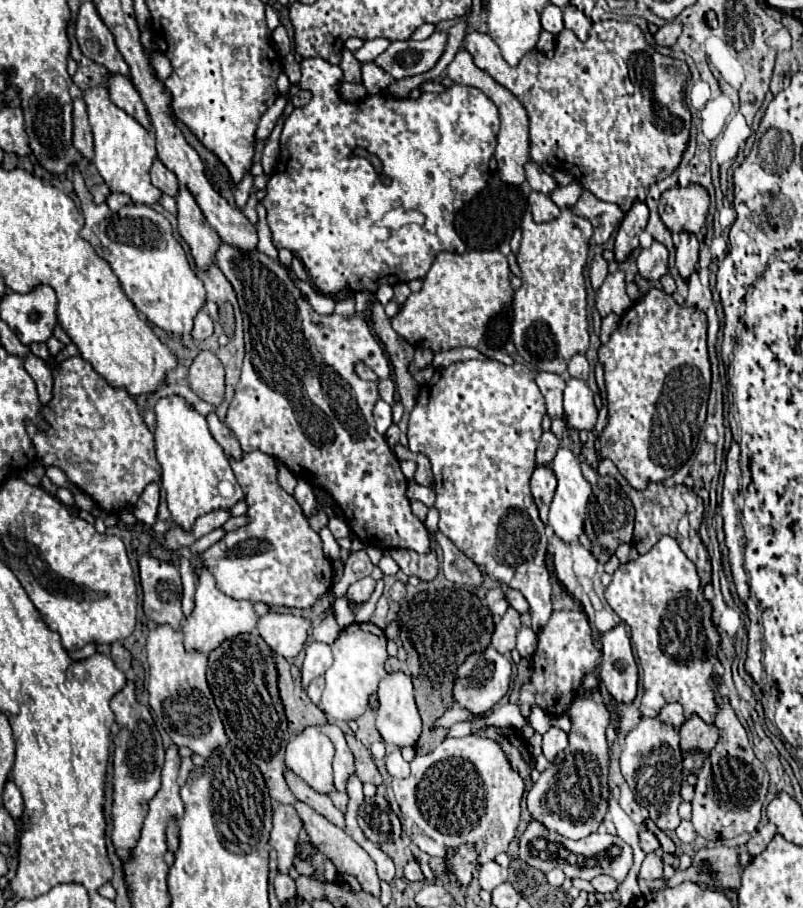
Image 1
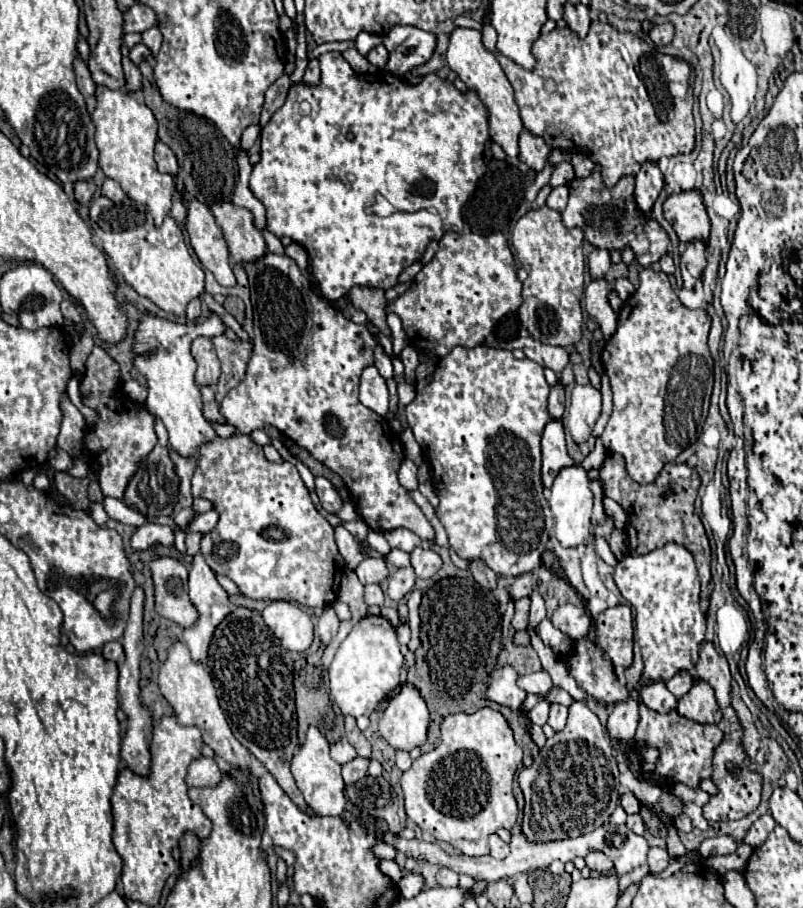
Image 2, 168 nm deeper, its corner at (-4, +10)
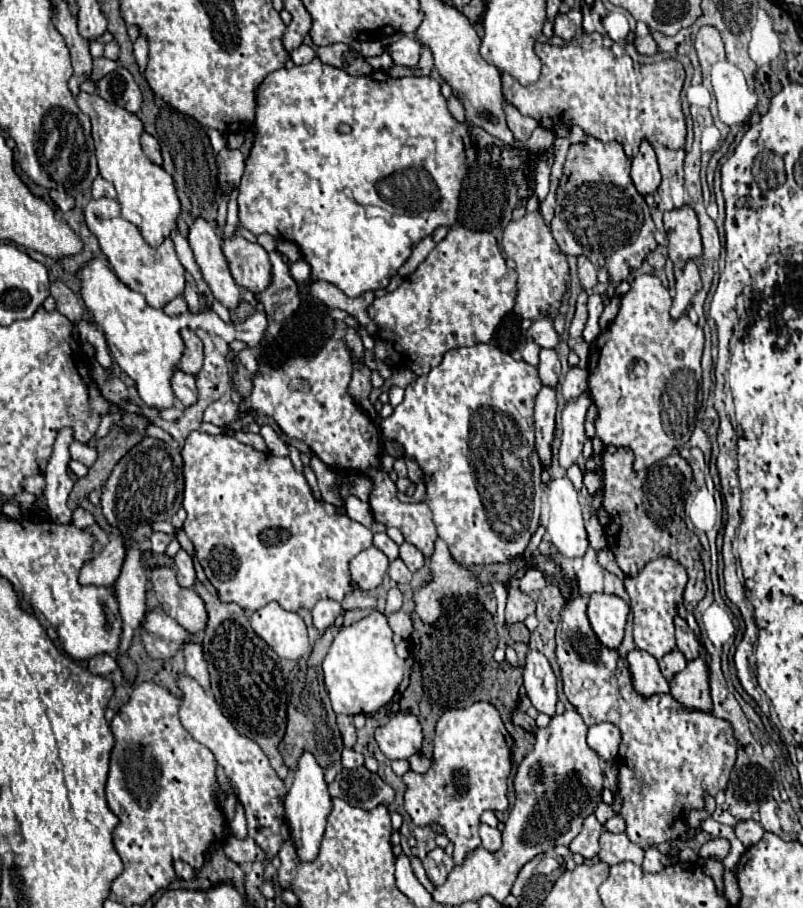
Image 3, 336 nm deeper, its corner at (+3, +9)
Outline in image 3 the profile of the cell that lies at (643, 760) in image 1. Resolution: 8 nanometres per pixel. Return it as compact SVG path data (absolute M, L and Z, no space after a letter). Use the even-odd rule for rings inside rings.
M632 650L626 660L636 694L640 694L642 698L668 694L668 682L662 678L658 662L656 658L652 658L652 654L644 654L644 650Z

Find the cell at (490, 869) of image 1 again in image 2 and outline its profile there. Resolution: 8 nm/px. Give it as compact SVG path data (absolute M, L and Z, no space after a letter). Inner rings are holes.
M491 833L489 847L491 847L491 857L495 859L505 859L509 853L509 843L505 843L497 833Z

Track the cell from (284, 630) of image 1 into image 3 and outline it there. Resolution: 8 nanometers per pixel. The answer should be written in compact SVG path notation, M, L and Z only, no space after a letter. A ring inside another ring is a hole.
M270 602L250 616L252 628L280 658L298 660L302 658L310 644L304 620L296 612L284 610L278 602Z

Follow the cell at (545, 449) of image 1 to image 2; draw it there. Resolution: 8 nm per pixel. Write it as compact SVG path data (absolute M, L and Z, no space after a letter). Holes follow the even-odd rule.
M557 379L557 383L551 387L549 393L549 415L551 419L561 419L563 411L565 411L565 387L561 379Z

